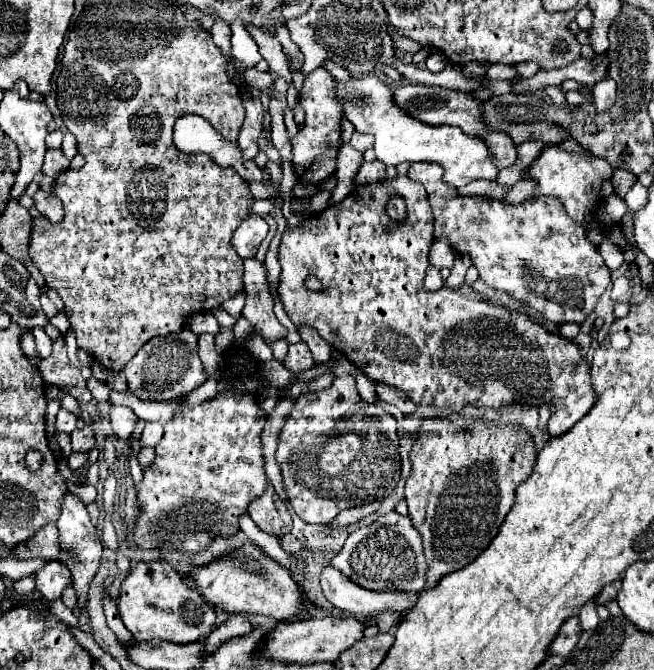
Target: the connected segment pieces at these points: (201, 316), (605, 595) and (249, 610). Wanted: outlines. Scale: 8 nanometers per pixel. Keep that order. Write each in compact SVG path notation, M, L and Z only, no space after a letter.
M199 312L199 314L193 314L187 322L187 328L193 330L195 334L219 334L219 324L215 320L215 316L211 312Z
M615 580L615 582L607 584L607 586L601 590L601 594L595 598L595 604L605 604L605 602L609 602L609 600L615 600L619 588L621 588L621 580Z
M247 542L205 566L193 566L189 576L193 588L205 600L229 614L265 614L277 620L297 620L307 612L305 598L299 586L293 582L289 570L279 566L253 542Z

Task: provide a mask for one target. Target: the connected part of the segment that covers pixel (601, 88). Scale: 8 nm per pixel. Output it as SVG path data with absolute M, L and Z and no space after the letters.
M605 78L593 86L593 104L597 112L607 112L615 104L615 90L617 86L611 78Z

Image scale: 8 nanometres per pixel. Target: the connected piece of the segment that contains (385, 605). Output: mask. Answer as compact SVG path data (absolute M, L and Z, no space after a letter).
M331 566L323 568L321 572L321 588L333 606L349 612L355 618L373 618L383 610L393 610L403 618L415 604L405 592L373 592L355 586L355 582Z

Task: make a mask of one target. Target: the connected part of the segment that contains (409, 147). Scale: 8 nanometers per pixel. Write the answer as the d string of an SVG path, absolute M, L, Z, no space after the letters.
M375 76L353 78L347 84L337 86L337 96L341 98L345 116L353 122L359 132L367 132L375 136L375 154L377 160L385 166L397 166L401 162L437 162L445 168L445 182L463 188L465 184L479 178L497 178L499 166L491 158L491 150L487 150L487 142L465 134L455 126L429 126L399 110L393 104L393 92Z

